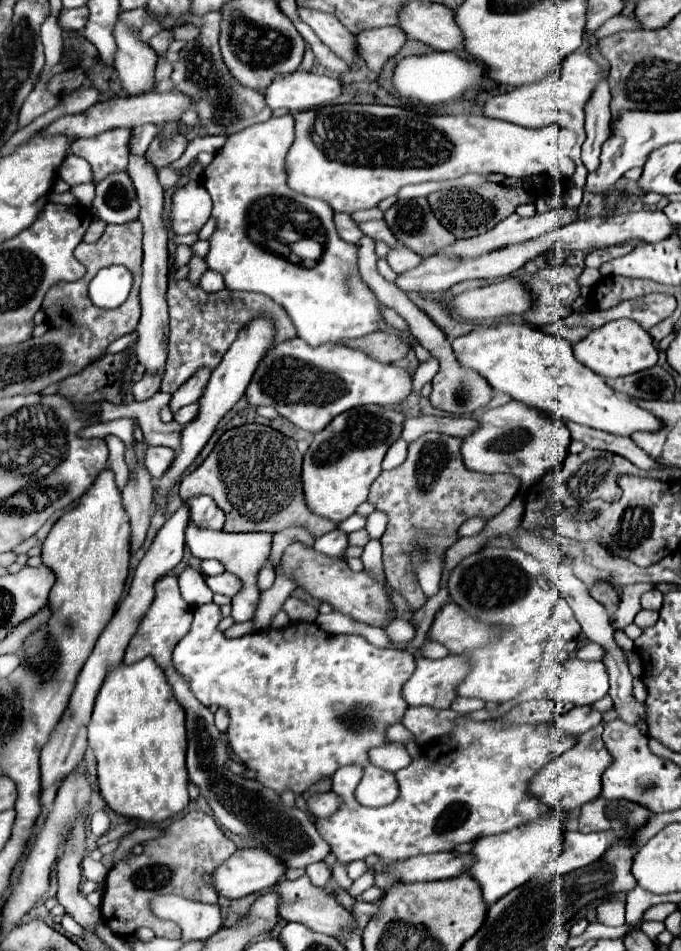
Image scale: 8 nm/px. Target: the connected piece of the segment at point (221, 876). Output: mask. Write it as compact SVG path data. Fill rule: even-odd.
M253 846L253 848L243 848L243 850L235 850L231 858L227 858L213 874L213 886L221 896L227 896L231 900L235 898L243 898L247 894L255 894L255 892L263 892L269 890L271 886L275 886L281 878L285 876L285 866L277 856L271 856L265 848Z

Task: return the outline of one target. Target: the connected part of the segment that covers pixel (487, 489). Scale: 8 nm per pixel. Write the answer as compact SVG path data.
M427 432L425 436L409 444L407 460L401 466L393 470L383 470L381 476L377 476L375 482L371 484L369 502L373 502L377 510L387 512L389 516L387 530L381 536L385 578L387 578L387 584L409 602L411 610L419 610L427 602L415 576L415 566L421 562L423 554L445 552L457 540L457 530L465 520L469 518L483 518L485 522L491 520L517 496L521 486L519 478L511 474L481 474L481 472L467 470L461 458L461 444L463 444L463 438L455 438L455 436L447 436L439 432Z

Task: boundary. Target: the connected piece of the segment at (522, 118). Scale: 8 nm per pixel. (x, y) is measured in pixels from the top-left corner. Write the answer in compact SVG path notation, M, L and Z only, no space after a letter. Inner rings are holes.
M577 50L575 54L567 56L561 62L559 76L547 76L547 80L541 80L541 82L535 82L535 84L525 84L525 86L519 86L511 92L493 96L485 104L483 114L487 118L513 122L513 124L525 126L525 128L539 128L539 126L543 128L543 126L549 126L549 124L559 124L559 126L569 128L575 134L579 134L579 143L575 143L570 152L570 158L575 162L576 170L573 176L568 178L568 183L566 182L565 186L567 189L583 188L588 175L587 169L580 160L581 145L585 140L585 104L587 104L587 98L591 98L593 88L603 78L605 78L603 68L595 60L591 60L585 50Z

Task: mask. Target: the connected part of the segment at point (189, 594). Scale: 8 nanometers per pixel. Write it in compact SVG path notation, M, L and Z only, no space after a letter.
M191 566L185 568L179 574L179 588L181 588L181 596L191 604L191 608L197 608L205 602L213 600L213 592L207 588L205 582L191 582L191 580L205 580L203 574L199 570L193 570Z

